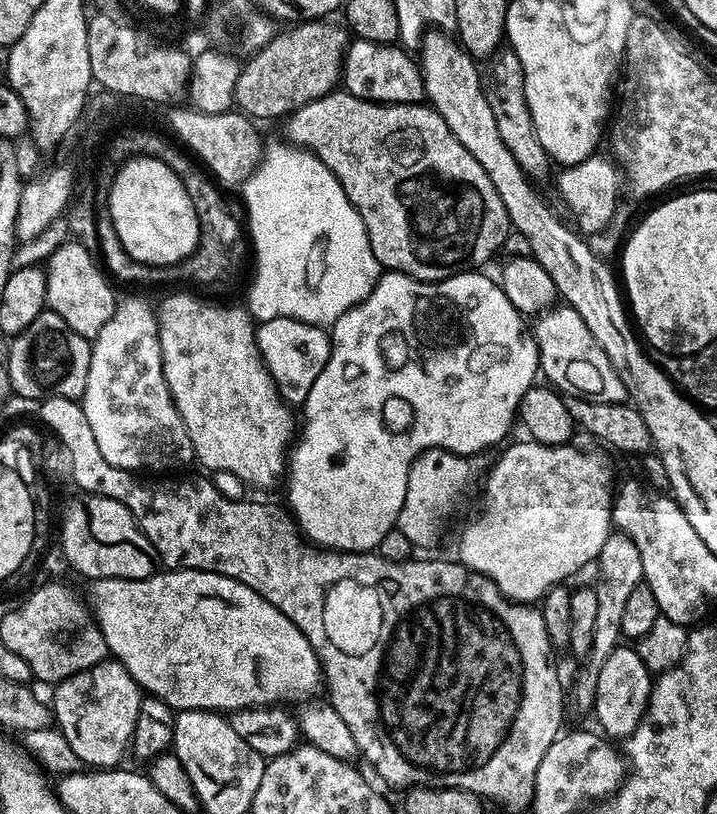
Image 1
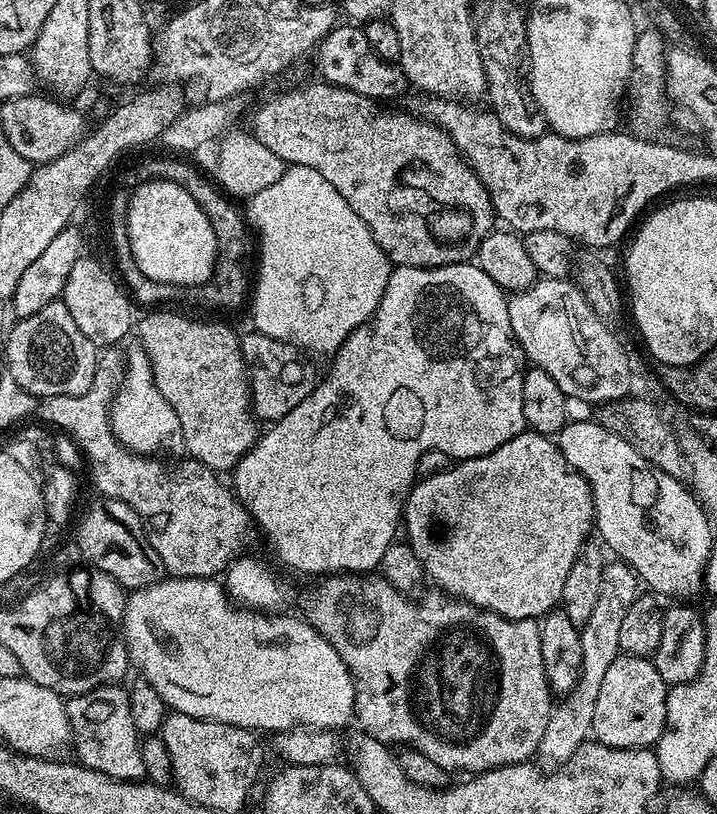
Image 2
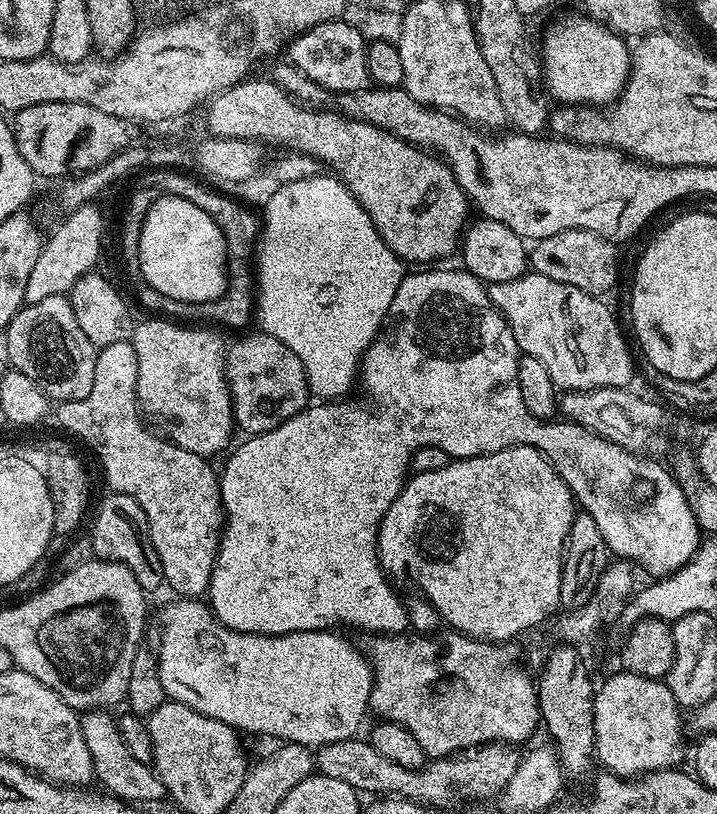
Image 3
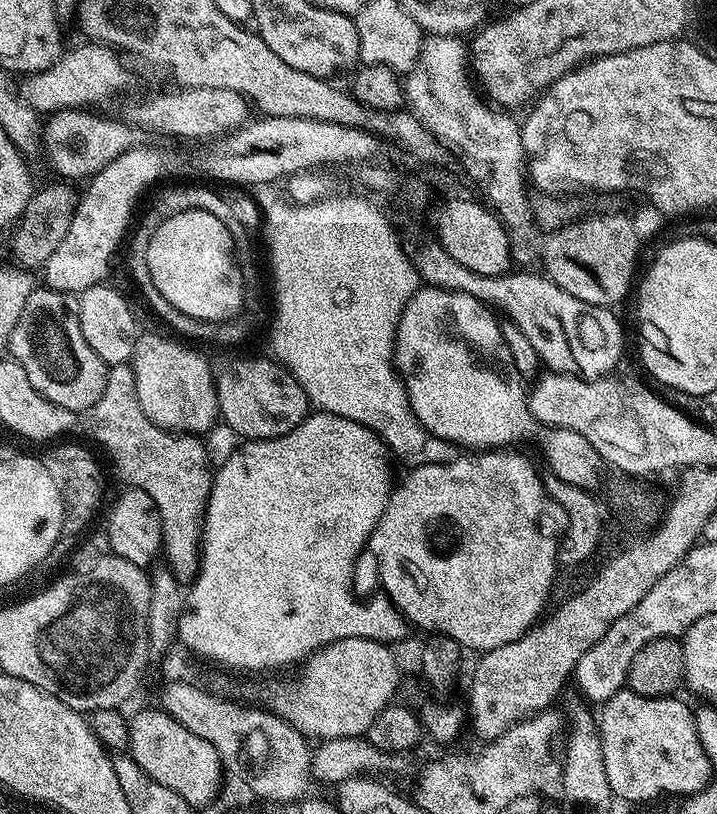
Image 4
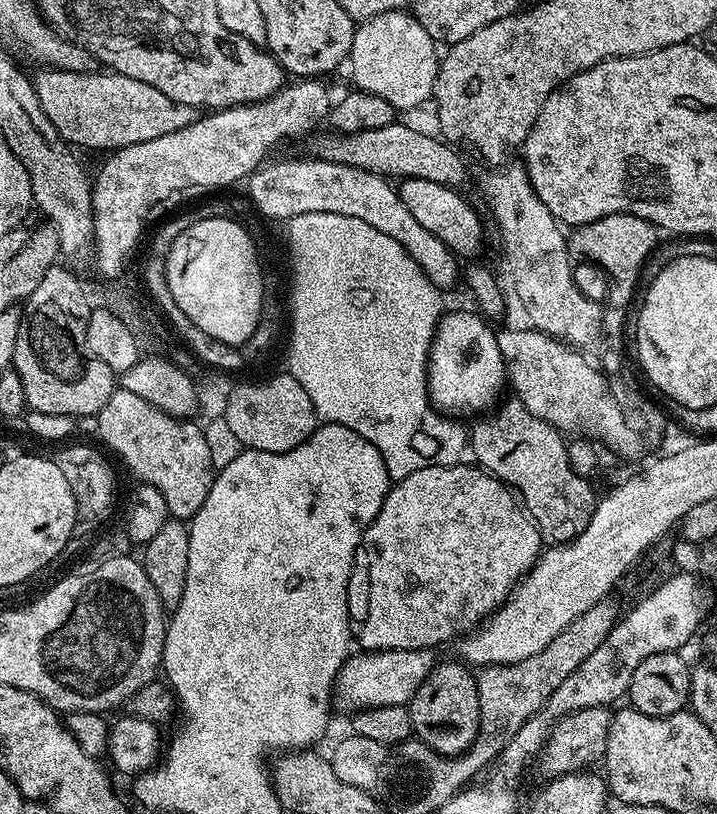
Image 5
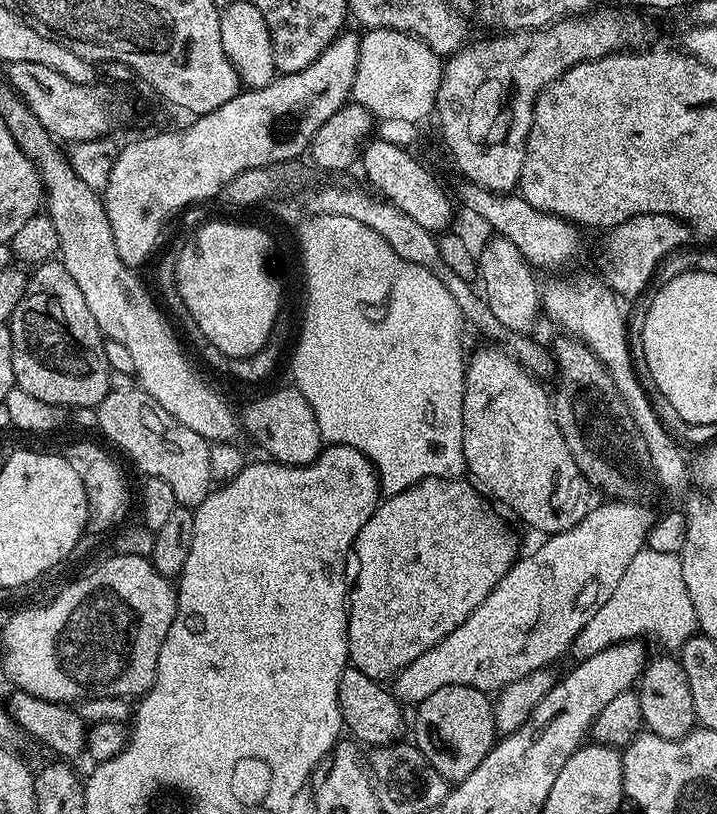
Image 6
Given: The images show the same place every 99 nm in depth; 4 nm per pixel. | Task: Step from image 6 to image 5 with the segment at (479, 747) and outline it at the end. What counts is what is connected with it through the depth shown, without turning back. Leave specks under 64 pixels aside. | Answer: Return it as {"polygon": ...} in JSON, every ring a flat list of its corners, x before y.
{"polygon":[[463,662,455,663,437,663,412,701,406,705,415,739,433,748,440,756,449,758,468,751,480,733,477,673]]}

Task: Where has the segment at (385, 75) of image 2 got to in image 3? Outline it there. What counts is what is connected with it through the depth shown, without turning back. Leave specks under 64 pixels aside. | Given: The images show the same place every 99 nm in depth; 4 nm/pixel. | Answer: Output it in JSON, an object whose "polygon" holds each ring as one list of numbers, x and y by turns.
{"polygon":[[342,20,322,22,308,28,291,41,293,68,300,69,318,86,327,88,329,93,363,92,369,87,368,67,366,66,366,41,354,26]]}

